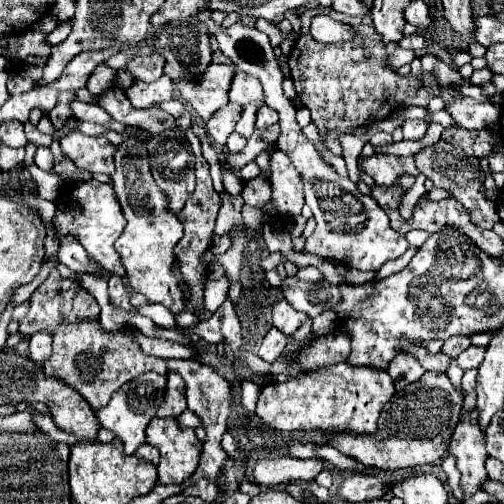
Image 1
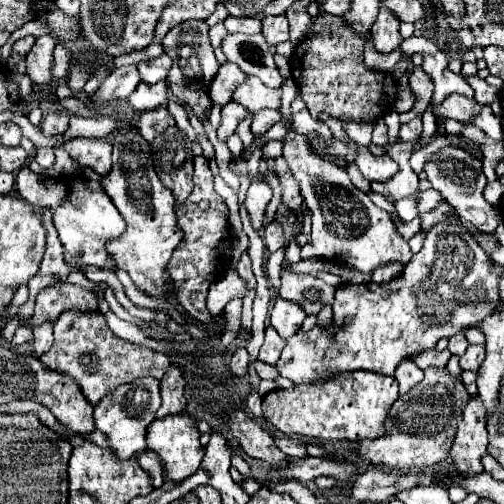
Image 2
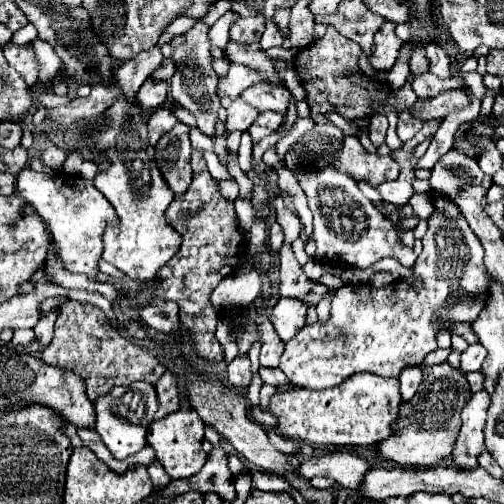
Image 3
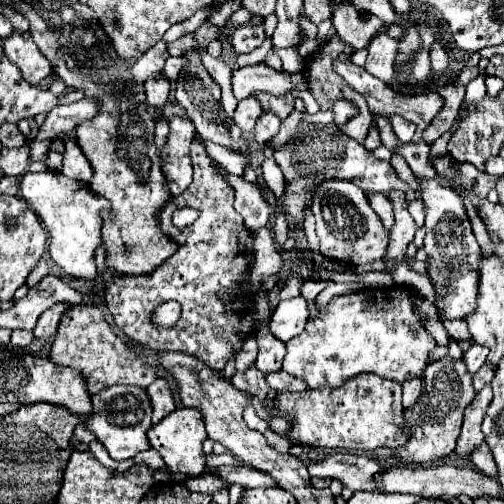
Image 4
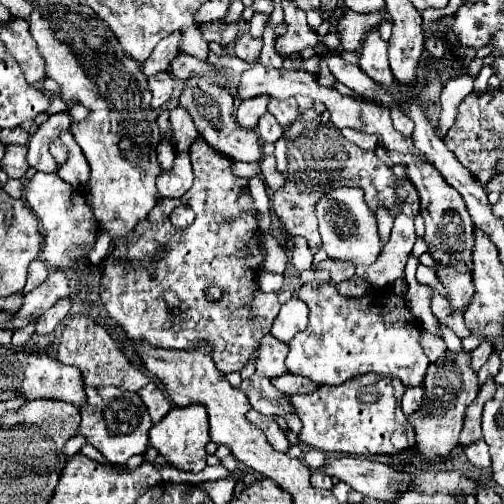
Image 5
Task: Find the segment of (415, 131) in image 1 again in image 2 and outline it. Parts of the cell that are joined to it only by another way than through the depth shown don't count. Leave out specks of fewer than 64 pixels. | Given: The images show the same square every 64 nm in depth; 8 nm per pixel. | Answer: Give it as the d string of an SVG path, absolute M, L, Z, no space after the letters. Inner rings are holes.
M414 118L408 124L400 126L400 140L416 140L422 133L422 121L420 118Z

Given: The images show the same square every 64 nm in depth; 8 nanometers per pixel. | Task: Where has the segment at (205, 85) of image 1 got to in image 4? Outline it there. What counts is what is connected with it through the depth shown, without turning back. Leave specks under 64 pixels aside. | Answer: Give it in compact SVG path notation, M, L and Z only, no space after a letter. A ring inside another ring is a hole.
M264 64L246 66L232 74L232 86L234 96L238 100L244 100L252 96L254 92L268 92L274 96L284 96L292 90L310 90L308 80L304 80L304 74L288 74L288 72L276 72Z

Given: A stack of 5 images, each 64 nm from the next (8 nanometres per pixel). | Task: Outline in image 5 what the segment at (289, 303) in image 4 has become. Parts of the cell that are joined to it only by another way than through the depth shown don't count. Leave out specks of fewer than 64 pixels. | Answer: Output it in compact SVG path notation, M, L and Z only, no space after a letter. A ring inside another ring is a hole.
M292 298L280 308L280 314L272 324L272 336L278 338L280 342L290 342L298 332L306 328L306 322L308 322L308 306L302 300Z

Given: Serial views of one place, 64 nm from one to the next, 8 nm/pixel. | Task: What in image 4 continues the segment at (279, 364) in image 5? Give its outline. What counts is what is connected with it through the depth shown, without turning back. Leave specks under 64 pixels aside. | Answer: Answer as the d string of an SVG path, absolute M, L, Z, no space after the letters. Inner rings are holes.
M262 326L256 334L256 342L258 342L258 358L256 358L256 368L264 374L270 372L278 372L282 370L282 358L286 352L286 344L280 342L270 330L268 326Z

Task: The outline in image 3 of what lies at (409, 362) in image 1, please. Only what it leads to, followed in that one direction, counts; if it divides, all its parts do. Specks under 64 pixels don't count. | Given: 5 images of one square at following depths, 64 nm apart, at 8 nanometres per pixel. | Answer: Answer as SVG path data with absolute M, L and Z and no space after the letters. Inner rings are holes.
M404 368L404 372L400 374L402 400L412 400L412 396L418 392L420 382L422 382L422 370L420 368Z

